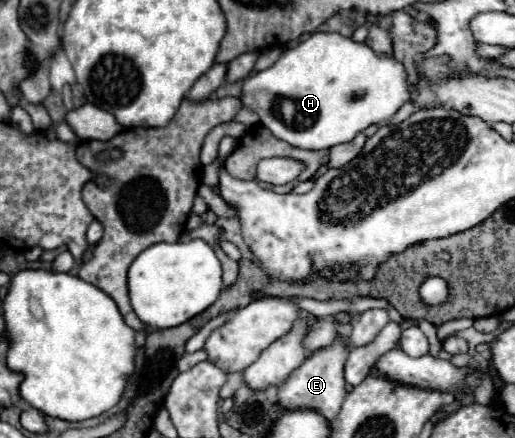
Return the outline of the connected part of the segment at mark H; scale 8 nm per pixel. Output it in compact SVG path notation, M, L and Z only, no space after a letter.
M315 32L295 48L287 50L271 68L245 78L241 102L255 110L261 124L279 140L305 150L325 150L351 142L357 132L363 132L371 124L387 122L413 96L405 76L403 64L389 56L377 56L367 44L357 44L341 34Z

